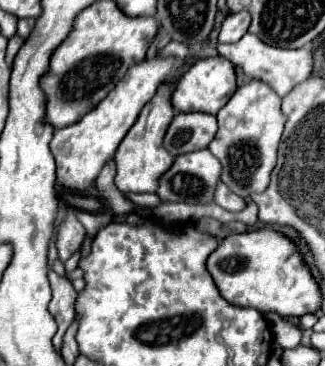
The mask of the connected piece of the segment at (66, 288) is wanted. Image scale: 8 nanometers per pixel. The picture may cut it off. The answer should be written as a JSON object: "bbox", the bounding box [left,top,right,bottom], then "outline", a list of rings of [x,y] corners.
{"bbox":[48,270,78,350],"outline":[[[54,270],[48,274],[50,286],[52,286],[52,302],[50,302],[50,312],[54,314],[58,322],[58,332],[54,336],[54,346],[60,350],[62,348],[62,336],[70,322],[74,320],[74,302],[78,298],[78,292],[74,290],[72,282],[64,276],[58,276]]]}

